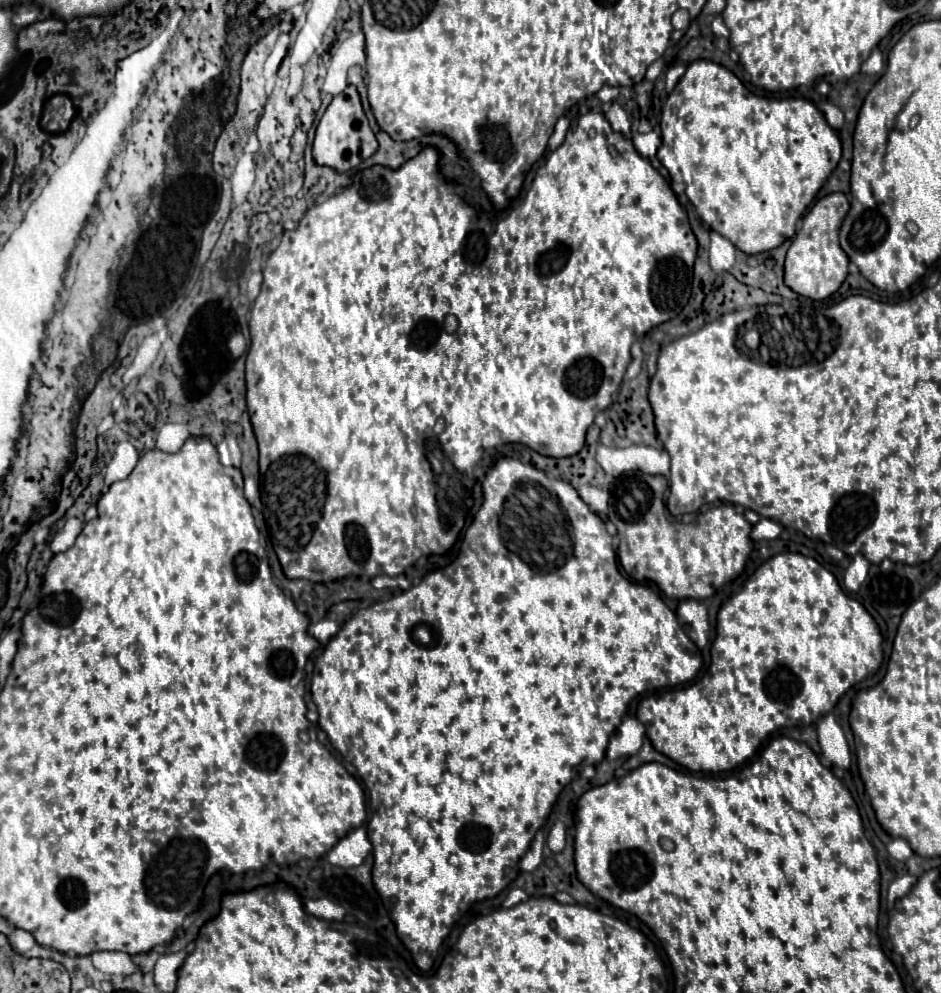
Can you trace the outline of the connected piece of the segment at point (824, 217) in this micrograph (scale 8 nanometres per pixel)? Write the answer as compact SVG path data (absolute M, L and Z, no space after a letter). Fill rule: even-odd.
M832 193L820 199L802 219L802 229L796 233L786 253L784 283L798 295L822 301L836 293L848 277L848 255L840 249L840 225L848 215L850 201L844 193Z

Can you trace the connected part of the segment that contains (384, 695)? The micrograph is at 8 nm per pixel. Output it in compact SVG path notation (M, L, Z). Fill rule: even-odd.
M504 457L500 459L486 475L484 483L484 503L480 507L480 511L476 513L474 517L474 523L468 527L464 539L462 539L462 545L460 545L460 553L458 557L446 567L446 569L440 569L440 571L434 571L430 575L426 575L422 579L420 585L408 589L408 591L402 591L400 595L392 597L390 601L384 601L384 603L374 603L370 605L368 609L360 611L358 615L354 615L348 623L344 623L344 627L340 629L340 633L336 637L332 637L332 641L324 647L322 655L318 655L316 659L316 665L314 665L314 677L312 677L312 685L310 685L310 691L312 691L312 701L316 703L318 707L318 723L320 727L326 731L326 735L333 748L339 752L346 761L350 761L356 769L358 769L358 775L362 777L368 793L370 793L370 809L368 809L368 823L366 823L366 829L368 829L368 839L372 843L372 853L374 853L374 869L372 869L372 879L374 879L374 885L376 885L376 891L380 893L382 901L384 901L384 907L388 909L392 921L396 923L396 933L400 937L400 941L412 951L412 955L416 957L416 965L422 969L422 971L428 971L432 965L434 965L434 959L436 959L436 953L442 945L442 941L448 937L452 925L462 917L462 913L466 913L474 903L478 901L484 901L484 899L492 899L496 897L502 889L508 887L510 881L514 881L520 873L518 869L518 863L520 859L524 857L526 849L530 849L530 843L536 835L536 831L544 825L546 817L550 815L560 791L578 775L580 767L582 765L598 765L602 759L604 759L604 753L606 753L606 747L608 747L608 741L612 737L612 733L620 727L626 711L628 711L628 705L632 703L632 699L636 699L638 695L650 691L650 689L660 689L660 687L674 687L674 685L684 685L684 683L690 683L694 681L694 677L698 675L700 667L702 667L702 653L700 649L688 639L688 635L684 633L684 629L680 627L674 611L648 587L648 585L634 585L632 581L628 581L620 571L618 571L618 560L616 551L613 548L613 536L608 535L606 531L606 525L604 521L588 511L586 503L580 499L578 491L574 487L570 487L568 483L558 483L558 479L548 479L542 471L538 471L536 467L532 465L524 465L522 461L518 459L512 459L512 457ZM500 595L504 595L504 601L496 601Z

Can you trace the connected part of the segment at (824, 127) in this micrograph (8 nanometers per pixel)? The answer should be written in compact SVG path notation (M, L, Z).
M704 59L690 63L688 69L686 69L686 73L684 73L684 77L678 81L678 85L674 87L674 91L668 95L668 101L666 101L664 109L662 109L660 129L662 129L662 147L658 149L658 159L668 169L671 180L686 185L688 199L696 207L696 213L700 215L700 219L712 231L718 231L722 237L728 237L728 241L732 241L740 251L744 251L748 255L756 255L756 253L762 253L762 251L776 249L786 239L792 239L794 237L798 219L810 207L810 203L814 201L814 197L820 191L820 187L828 181L830 173L836 169L836 165L840 161L840 155L842 155L842 145L840 145L840 138L837 131L826 123L824 115L818 111L818 107L814 103L801 98L788 98L776 101L776 99L758 97L758 95L750 93L732 71L728 71L726 67L722 67L718 63L704 61Z

